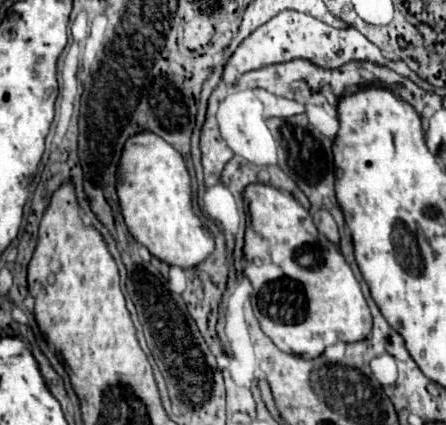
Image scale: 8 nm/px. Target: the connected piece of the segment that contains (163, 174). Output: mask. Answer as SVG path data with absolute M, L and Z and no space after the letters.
M141 132L125 142L119 164L119 204L133 238L155 258L183 270L197 268L215 252L215 236L195 216L191 202L191 176L183 156L153 132Z

